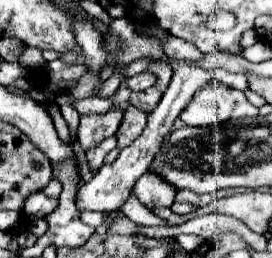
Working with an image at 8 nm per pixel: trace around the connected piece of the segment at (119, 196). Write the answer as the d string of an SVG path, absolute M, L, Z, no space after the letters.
M172 59L172 63L174 63L174 75L172 75L170 87L166 89L160 105L148 115L146 129L142 131L142 135L132 145L128 145L126 149L120 151L120 157L112 165L104 165L104 169L100 169L100 173L96 173L86 185L82 185L78 189L76 199L74 199L78 211L114 211L128 199L134 181L150 169L150 165L152 165L156 153L160 151L166 135L170 135L176 117L188 105L188 101L194 97L194 93L200 89L200 85L204 85L204 81L210 81L210 79L216 77L216 79L224 81L226 85L234 87L234 89L240 89L240 91L250 89L248 79L244 75L236 75L236 73L228 73L228 71L204 71L196 65L182 61L182 59Z

